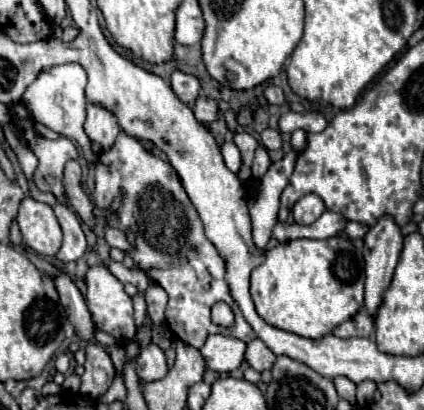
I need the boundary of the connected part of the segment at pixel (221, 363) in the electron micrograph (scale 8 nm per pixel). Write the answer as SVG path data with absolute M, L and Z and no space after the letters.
M211 335L205 341L201 353L203 353L209 369L213 369L217 373L229 373L243 363L245 349L247 349L247 345L237 337Z

